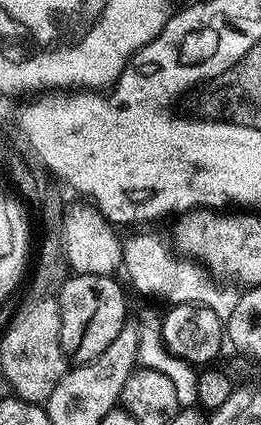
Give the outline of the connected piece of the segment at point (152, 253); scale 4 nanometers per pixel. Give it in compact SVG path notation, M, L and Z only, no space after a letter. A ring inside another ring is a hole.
M162 232L136 234L123 241L123 271L127 272L133 288L144 296L162 300L165 304L200 304L214 310L226 320L235 304L233 293L218 289L213 273L201 262L191 257L180 258L173 250L171 240Z

